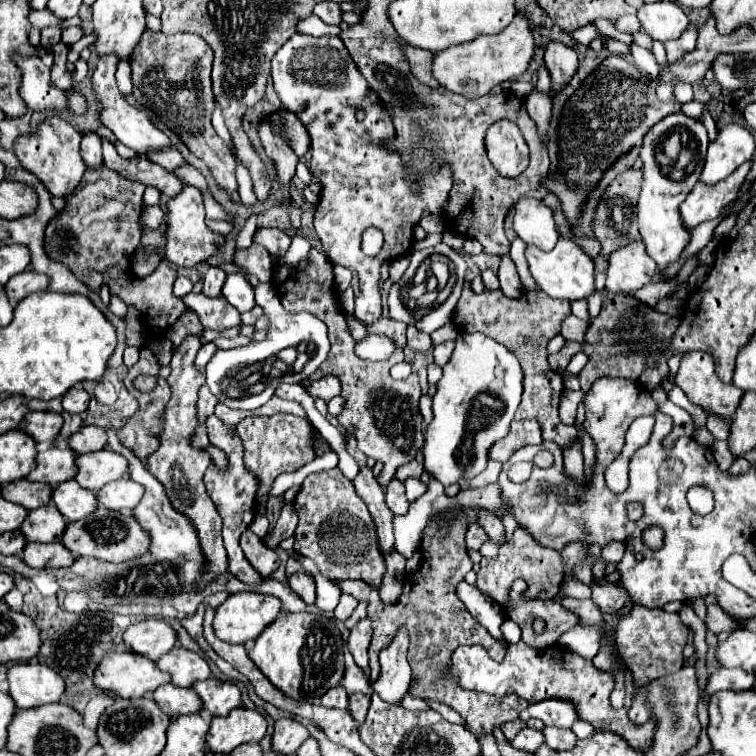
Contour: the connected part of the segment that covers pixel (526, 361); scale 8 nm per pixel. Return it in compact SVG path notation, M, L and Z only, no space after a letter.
M465 280L463 294L457 302L457 308L453 312L453 322L463 332L481 332L485 336L491 336L493 340L507 346L521 362L525 372L525 392L523 400L515 412L515 420L529 420L535 418L541 424L543 440L555 442L561 450L567 450L573 446L577 438L575 426L561 424L557 416L557 406L563 390L563 378L559 372L551 370L547 362L547 342L559 334L563 320L571 314L569 312L571 302L569 300L553 300L545 296L541 290L529 290L521 294L521 298L511 300L501 290L493 292L481 292L475 294L471 290L471 280Z

